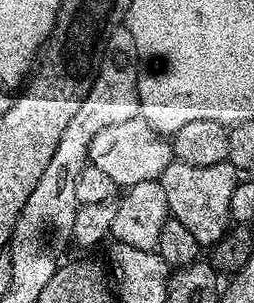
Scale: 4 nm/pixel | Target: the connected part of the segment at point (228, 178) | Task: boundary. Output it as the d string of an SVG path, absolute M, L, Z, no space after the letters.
M173 161L166 165L161 173L160 184L166 192L166 205L169 216L186 225L187 231L201 245L211 249L220 238L230 230L232 214L230 213L230 197L234 194L238 182L238 171L230 162L218 165L195 167Z

